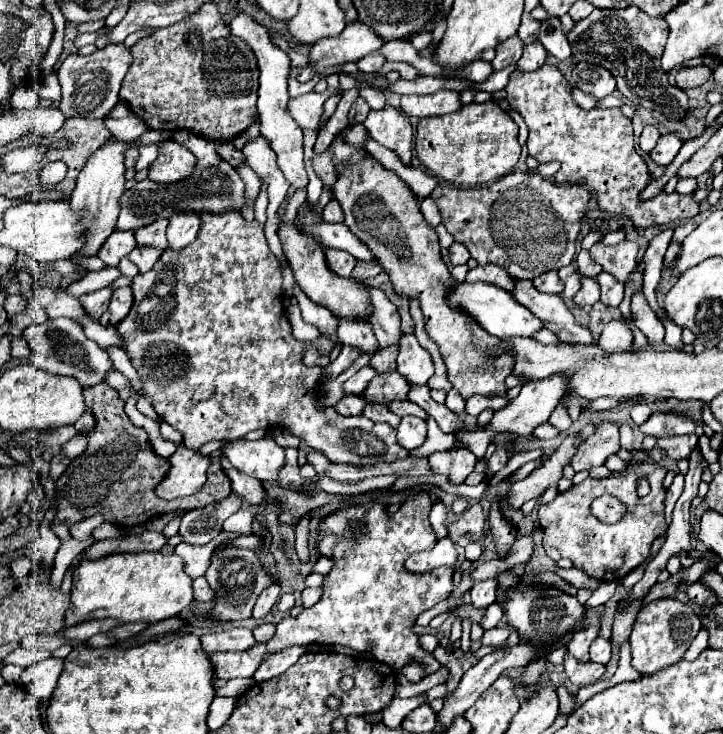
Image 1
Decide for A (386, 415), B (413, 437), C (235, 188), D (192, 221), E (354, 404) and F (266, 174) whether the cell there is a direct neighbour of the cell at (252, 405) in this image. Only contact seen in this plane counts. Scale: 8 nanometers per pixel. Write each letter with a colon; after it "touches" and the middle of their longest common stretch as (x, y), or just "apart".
A: touches (379, 422)
B: touches (399, 442)
C: touches (220, 213)
D: touches (193, 241)
E: touches (346, 415)
F: touches (268, 245)

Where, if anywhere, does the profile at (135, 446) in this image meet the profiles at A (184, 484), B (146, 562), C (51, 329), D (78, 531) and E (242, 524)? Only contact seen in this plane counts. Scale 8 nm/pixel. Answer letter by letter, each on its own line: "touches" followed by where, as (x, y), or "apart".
A: touches (163, 478)
B: apart
C: touches (94, 384)
D: touches (89, 517)
E: apart

